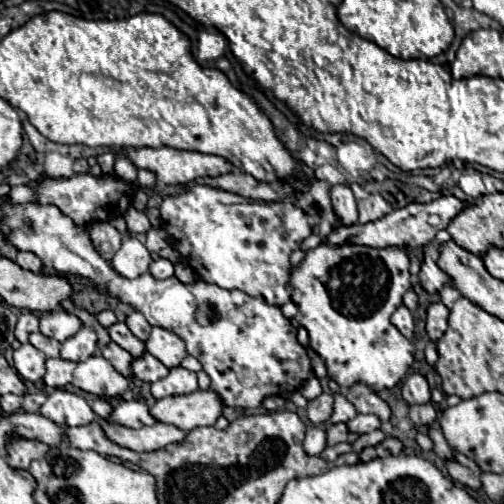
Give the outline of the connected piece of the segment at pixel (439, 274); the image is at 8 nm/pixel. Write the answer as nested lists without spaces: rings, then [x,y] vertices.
[[[436,243],[426,245],[426,247],[424,247],[424,253],[426,253],[426,259],[424,259],[422,267],[420,267],[420,283],[422,283],[422,287],[424,287],[428,293],[436,293],[436,291],[440,291],[442,287],[450,285],[450,279],[448,279],[448,275],[436,265],[436,259],[438,259],[438,253],[440,253],[438,245],[436,245]]]

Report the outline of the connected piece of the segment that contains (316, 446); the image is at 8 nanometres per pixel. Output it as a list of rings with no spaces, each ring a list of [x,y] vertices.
[[[310,427],[306,431],[306,439],[302,441],[302,447],[308,455],[320,455],[326,447],[326,433],[320,427]]]

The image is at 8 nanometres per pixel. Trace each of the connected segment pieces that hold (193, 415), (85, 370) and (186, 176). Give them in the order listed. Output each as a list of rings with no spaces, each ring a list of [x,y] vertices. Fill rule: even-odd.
[[[194,391],[190,395],[166,397],[152,405],[152,415],[182,431],[214,425],[222,415],[222,399],[214,391]]]
[[[94,355],[76,365],[72,385],[92,395],[118,397],[128,389],[128,379],[122,377],[102,355]]]
[[[160,147],[160,149],[124,149],[124,153],[136,167],[140,169],[148,169],[154,171],[158,181],[164,185],[186,185],[198,177],[218,177],[224,173],[232,173],[236,171],[236,167],[226,161],[224,157],[216,157],[216,155],[206,155],[206,153],[198,153],[198,151],[180,151],[180,149],[172,149],[172,147]]]

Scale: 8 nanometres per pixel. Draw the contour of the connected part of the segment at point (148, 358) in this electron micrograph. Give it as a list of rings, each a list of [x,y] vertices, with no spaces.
[[[144,353],[144,357],[134,359],[132,363],[132,373],[140,379],[140,381],[158,381],[162,377],[166,377],[166,373],[170,373],[170,369],[166,369],[166,365],[162,365],[156,357],[152,357],[150,353]]]

